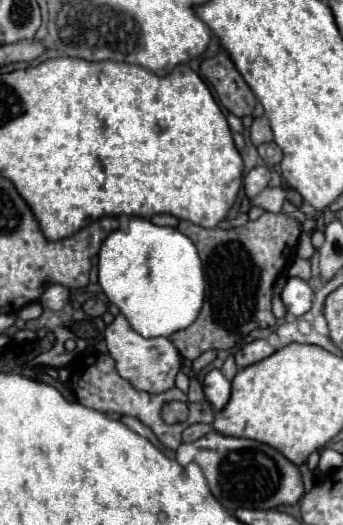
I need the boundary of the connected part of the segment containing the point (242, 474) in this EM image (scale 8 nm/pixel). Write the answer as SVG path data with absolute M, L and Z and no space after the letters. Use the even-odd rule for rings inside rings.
M215 431L207 433L205 437L193 441L193 443L183 443L177 449L177 461L181 467L189 463L197 463L205 479L209 483L211 493L215 499L225 507L225 509L273 509L275 505L295 505L305 489L303 489L303 477L297 465L289 463L285 455L275 451L273 447L253 441L253 439L237 439L237 437L225 437ZM239 451L239 461L233 457L233 453Z

